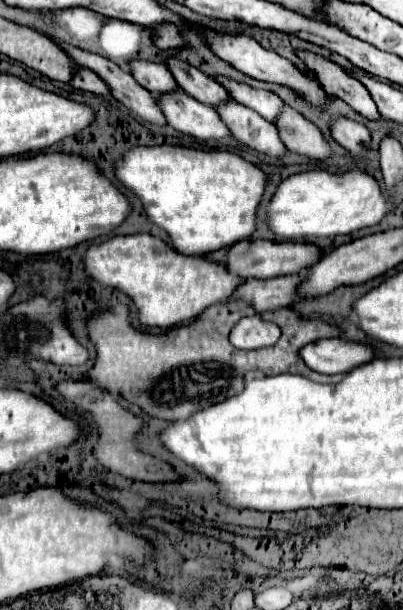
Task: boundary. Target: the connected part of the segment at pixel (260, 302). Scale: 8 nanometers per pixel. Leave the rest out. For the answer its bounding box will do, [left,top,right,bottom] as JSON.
[232,274,304,312]

